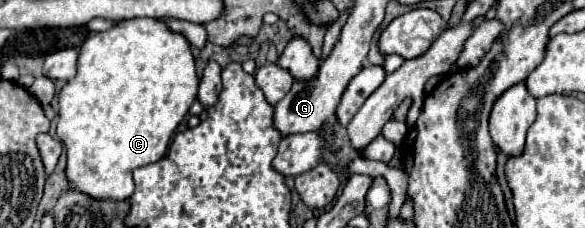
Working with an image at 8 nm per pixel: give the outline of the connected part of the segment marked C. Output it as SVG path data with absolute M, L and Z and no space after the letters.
M128 19L106 33L92 33L80 47L78 73L68 81L58 99L56 135L66 147L66 177L70 189L86 193L92 199L124 201L134 193L132 171L156 163L168 151L170 139L188 113L198 93L198 75L188 39L172 33L158 19Z

